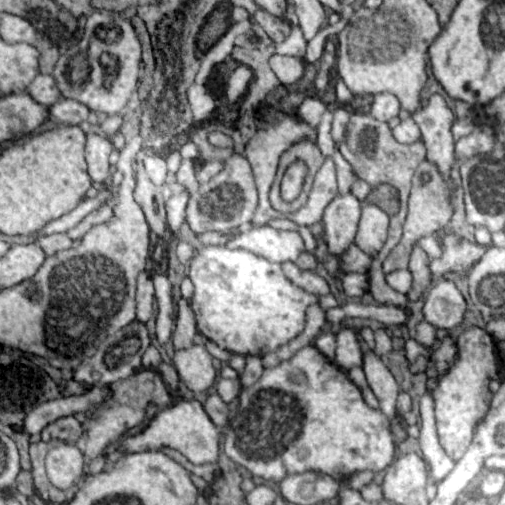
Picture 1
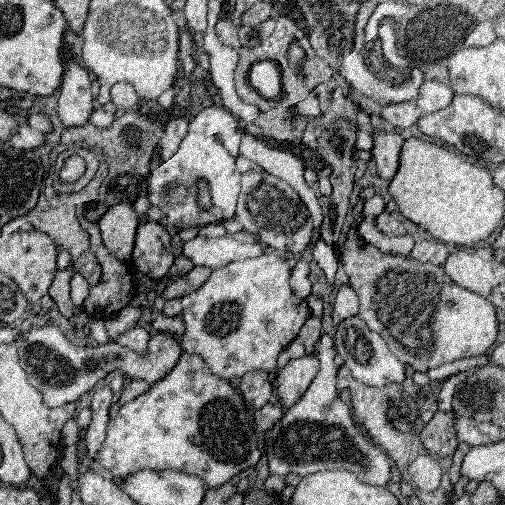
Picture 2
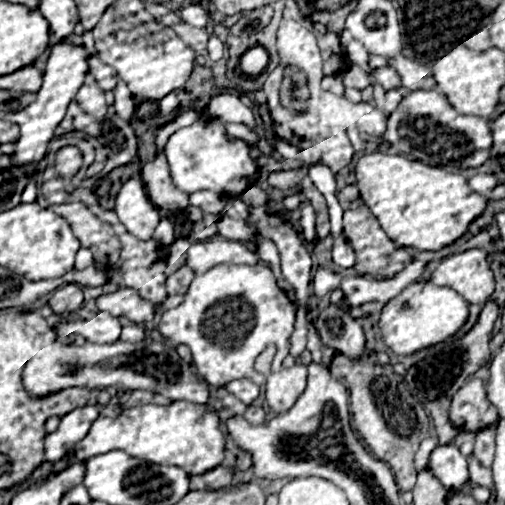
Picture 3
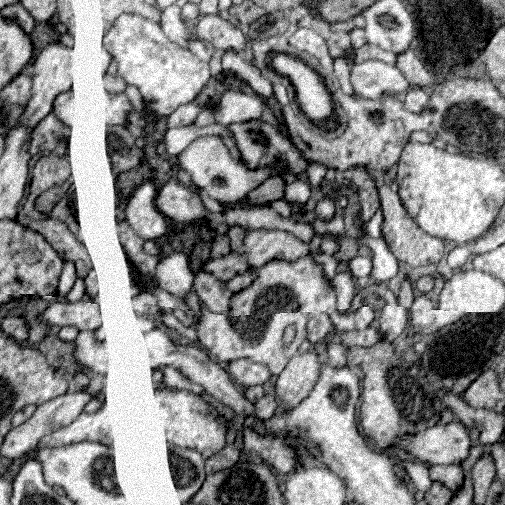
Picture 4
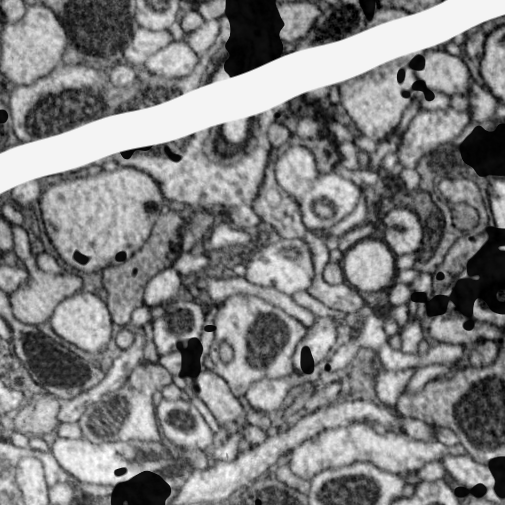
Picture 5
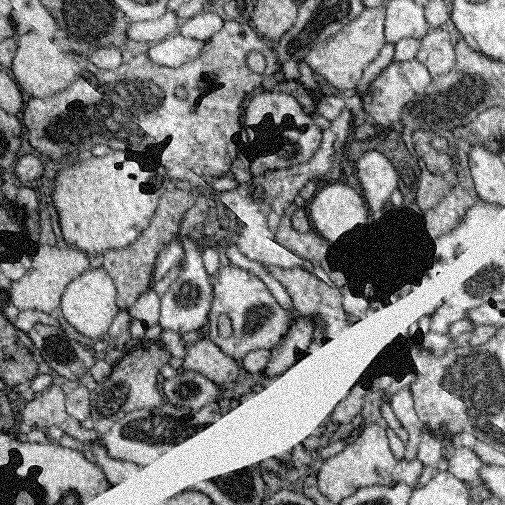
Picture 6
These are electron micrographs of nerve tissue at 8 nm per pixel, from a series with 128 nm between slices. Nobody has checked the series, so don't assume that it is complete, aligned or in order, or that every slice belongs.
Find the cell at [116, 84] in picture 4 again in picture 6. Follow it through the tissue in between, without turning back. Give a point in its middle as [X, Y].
[408, 49]

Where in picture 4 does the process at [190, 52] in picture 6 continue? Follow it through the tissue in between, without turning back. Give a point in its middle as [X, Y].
[369, 79]

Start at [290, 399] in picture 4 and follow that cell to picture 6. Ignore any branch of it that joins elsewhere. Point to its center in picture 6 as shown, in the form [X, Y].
[203, 357]

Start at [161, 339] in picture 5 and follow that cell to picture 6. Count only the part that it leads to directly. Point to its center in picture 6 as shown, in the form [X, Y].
[186, 306]

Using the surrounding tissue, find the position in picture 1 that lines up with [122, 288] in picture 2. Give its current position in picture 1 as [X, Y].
[370, 281]

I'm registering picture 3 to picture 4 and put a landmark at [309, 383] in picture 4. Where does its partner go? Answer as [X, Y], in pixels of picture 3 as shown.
[297, 395]

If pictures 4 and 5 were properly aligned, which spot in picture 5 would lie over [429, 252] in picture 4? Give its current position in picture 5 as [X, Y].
[114, 276]

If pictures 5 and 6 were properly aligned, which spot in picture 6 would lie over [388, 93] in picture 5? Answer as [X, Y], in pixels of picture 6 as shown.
[358, 47]

